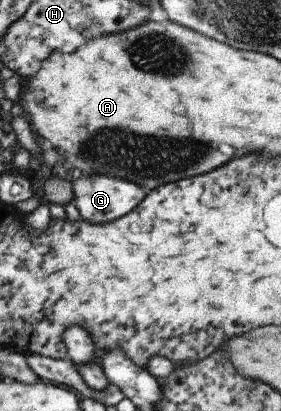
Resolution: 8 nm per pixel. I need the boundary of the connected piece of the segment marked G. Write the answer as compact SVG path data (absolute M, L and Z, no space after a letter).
M93 174L77 178L73 186L73 204L79 212L81 220L91 224L107 224L129 214L146 198L146 189L121 178L113 178L107 174Z

